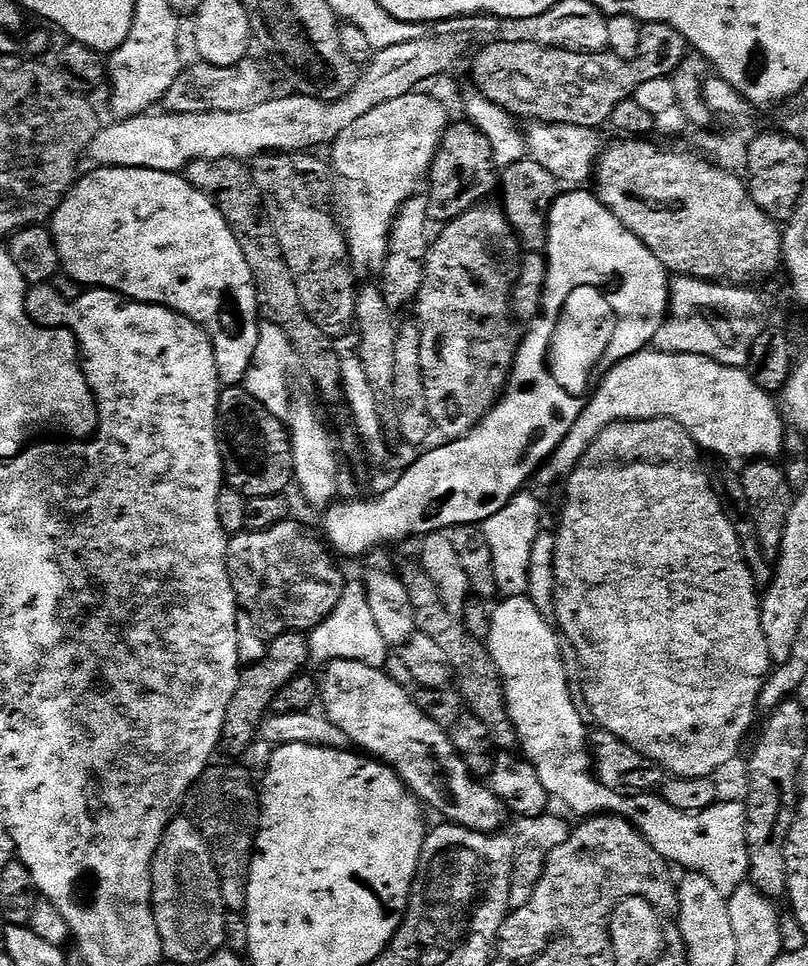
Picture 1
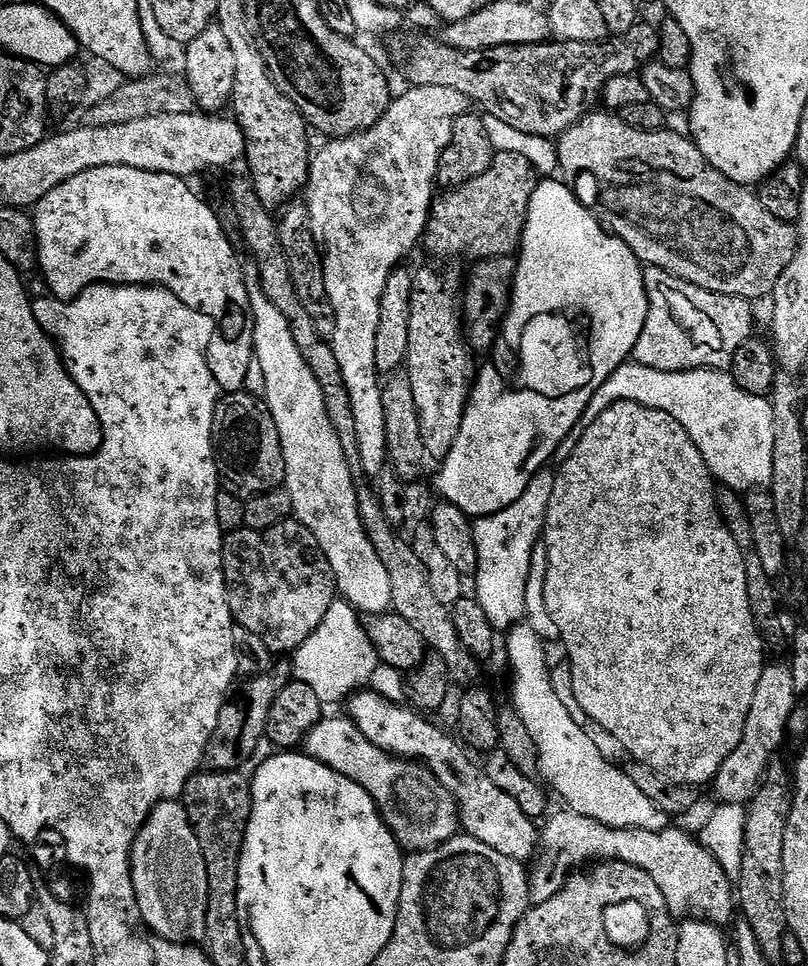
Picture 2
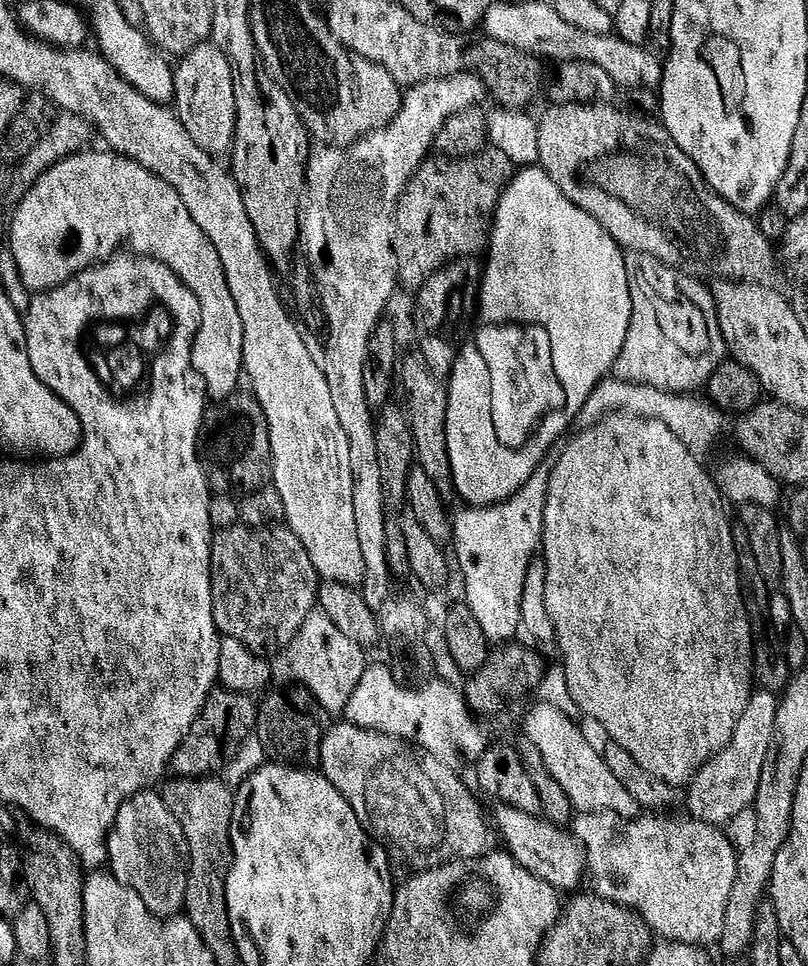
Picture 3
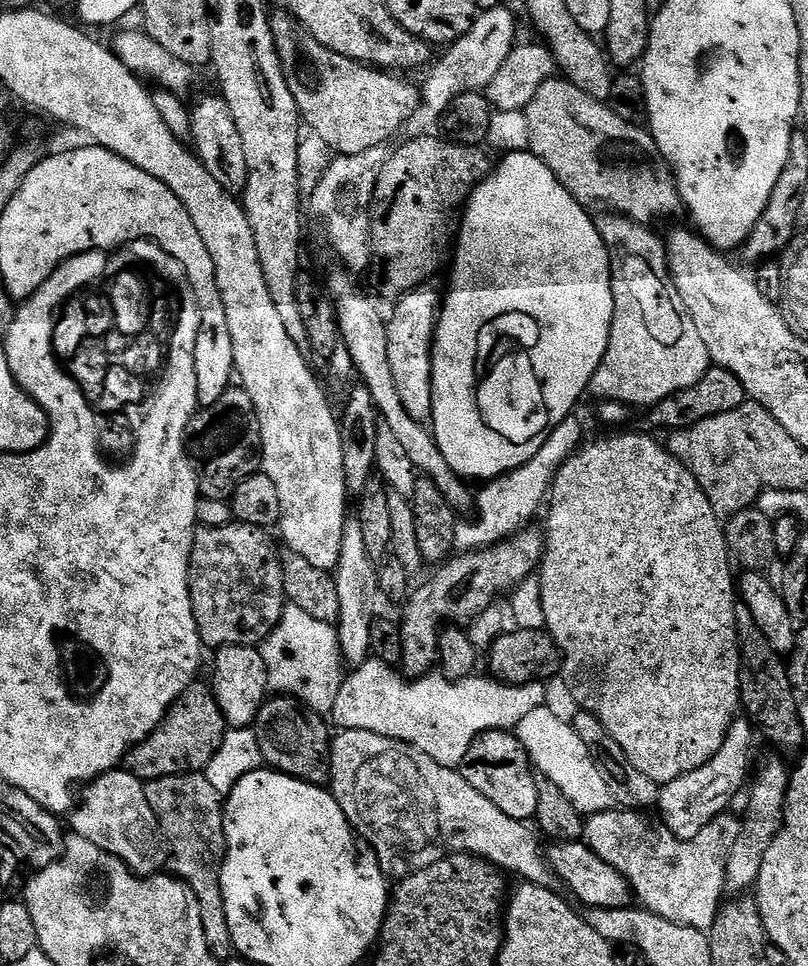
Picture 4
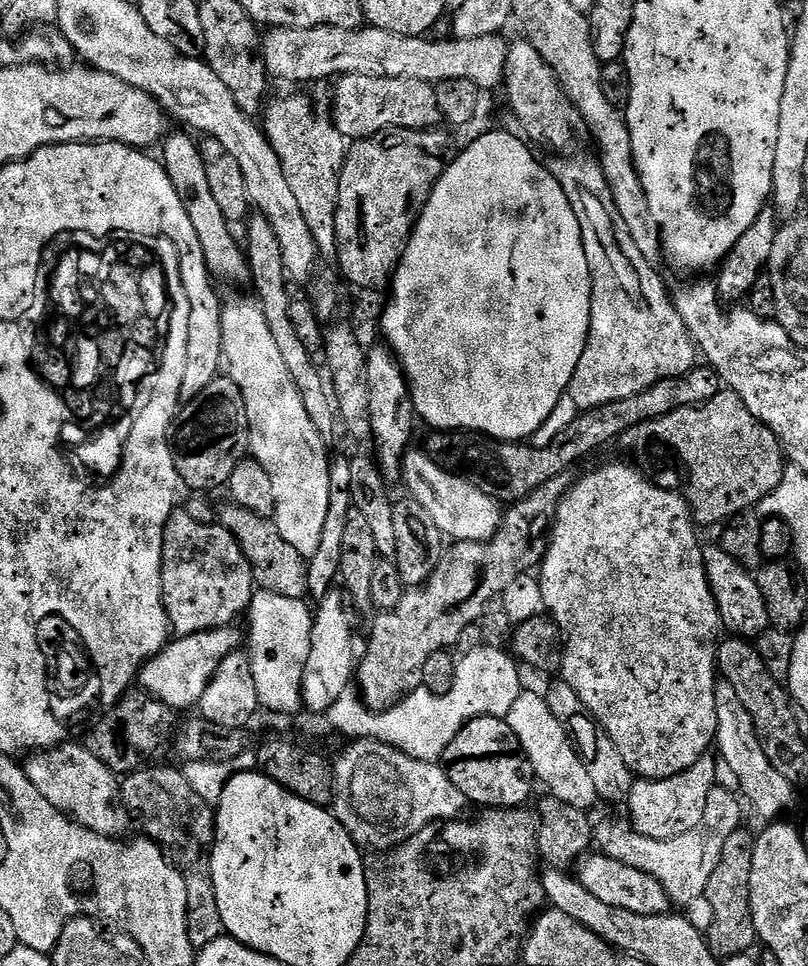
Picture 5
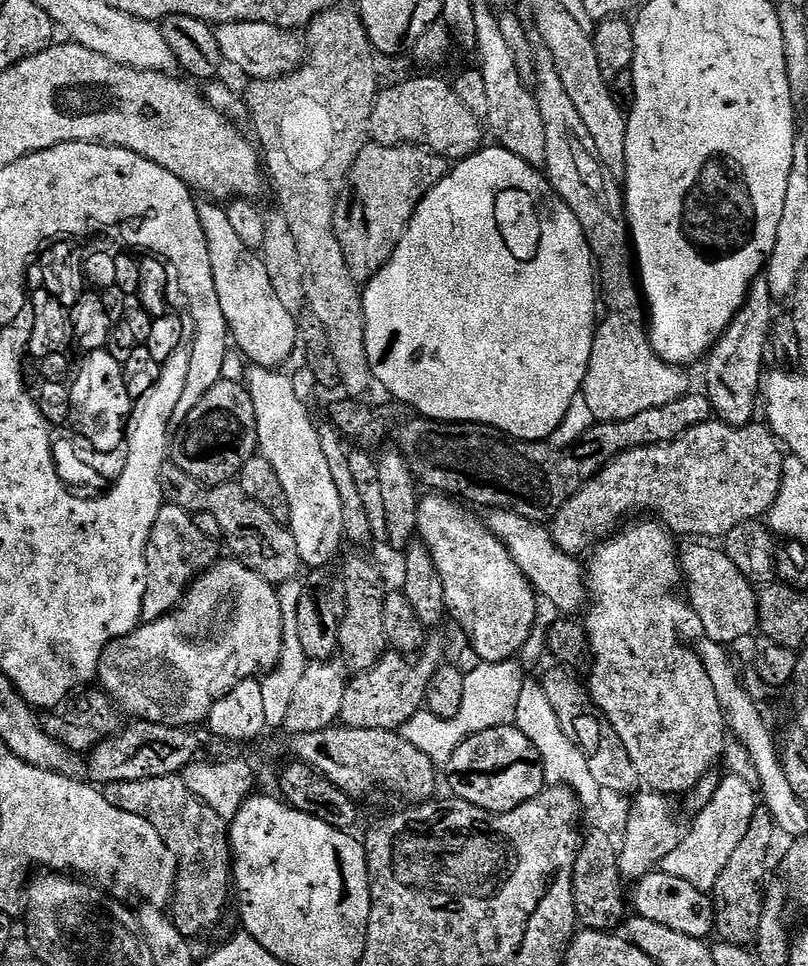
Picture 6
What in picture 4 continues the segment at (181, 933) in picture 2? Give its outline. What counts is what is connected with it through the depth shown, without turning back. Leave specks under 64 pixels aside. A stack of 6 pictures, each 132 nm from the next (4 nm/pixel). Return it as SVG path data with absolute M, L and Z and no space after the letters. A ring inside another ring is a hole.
M107 772L83 789L82 802L75 805L70 819L71 831L75 835L86 838L86 842L92 842L94 846L121 860L134 875L147 878L165 871L170 853L164 833L160 831L158 818L154 810L150 810L144 785L145 781L139 780L133 772Z

